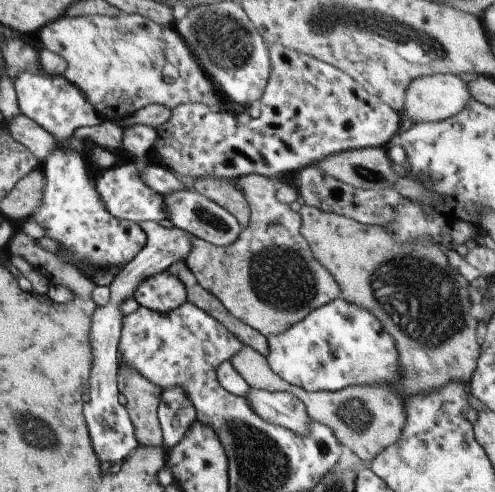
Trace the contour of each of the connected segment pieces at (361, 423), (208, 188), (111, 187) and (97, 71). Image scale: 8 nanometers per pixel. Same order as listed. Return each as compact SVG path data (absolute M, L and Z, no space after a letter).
M303 204L299 208L298 216L300 217L300 230L299 235L306 241L308 248L310 249L310 254L312 258L332 277L332 280L337 284L339 288L338 297L347 303L353 304L355 307L360 307L365 311L368 311L375 319L379 322L379 325L384 329L384 332L392 339L396 356L399 357L396 361L398 363L398 368L403 372L400 377L394 383L374 383L371 385L348 385L343 389L326 392L326 391L305 391L301 388L289 385L281 381L271 370L267 364L265 357L260 356L253 348L245 347L236 352L236 354L227 362L231 364L231 367L243 378L243 381L247 384L249 389L262 389L273 393L276 391L286 391L292 396L295 396L304 407L308 418L311 421L319 422L320 424L326 425L338 438L342 446L350 448L359 459L372 460L382 449L387 446L393 445L395 441L400 438L402 429L404 428L404 423L406 420L406 413L404 410L404 405L406 404L406 399L408 397L415 397L416 395L422 396L428 393L433 393L434 391L439 391L441 388L447 387L452 383L458 381L459 383L466 384L471 377L472 371L475 369L476 361L478 358L478 348L479 345L476 343L474 338L474 328L476 321L473 316L469 314L471 310L471 304L468 300L467 287L469 282L466 282L461 274L457 270L454 270L451 264L451 258L445 256L444 252L437 248L437 244L431 245L430 243L395 243L390 235L387 235L383 230L382 226L375 225L365 225L362 223L357 223L352 219L331 213L318 210L317 208L312 208Z
M200 177L191 184L191 189L229 212L239 227L247 227L250 211L244 193L235 186L233 181Z
M131 159L123 165L116 165L109 169L101 170L101 174L93 181L93 186L102 199L107 212L118 220L124 219L139 225L145 221L159 224L161 220L168 218L164 199L153 189L149 189L140 176L140 171L145 169L150 160Z
M94 15L87 17L60 17L48 23L35 34L42 50L50 51L64 61L62 78L75 86L93 106L103 120L121 120L125 114L133 114L142 107L157 104L171 110L182 103L200 103L207 109L222 109L220 98L212 88L208 77L201 71L188 52L183 40L171 25L158 26L140 15L107 17Z

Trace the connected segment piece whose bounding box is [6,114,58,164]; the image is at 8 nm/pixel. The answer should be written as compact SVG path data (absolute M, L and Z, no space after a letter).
M21 114L8 122L6 132L13 140L27 148L39 164L42 164L58 146L58 141L53 135Z

